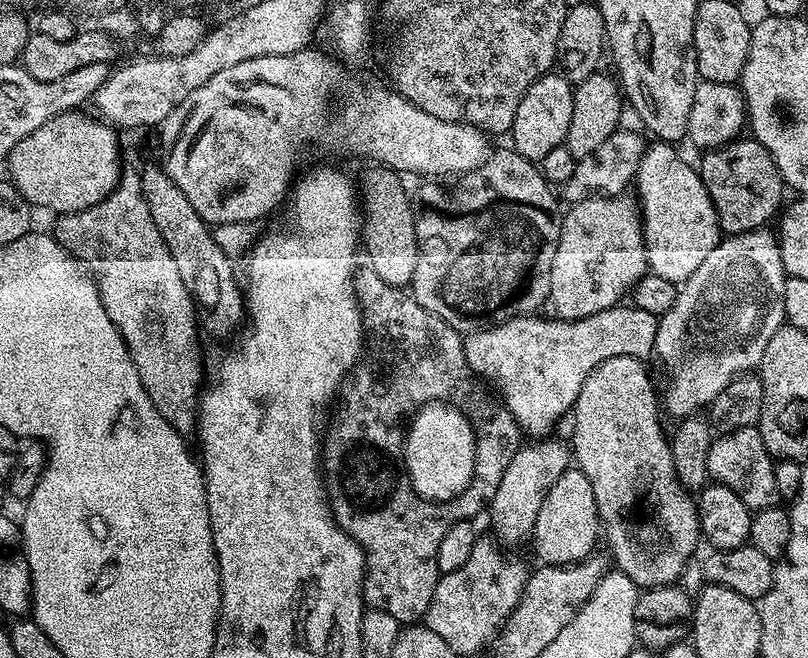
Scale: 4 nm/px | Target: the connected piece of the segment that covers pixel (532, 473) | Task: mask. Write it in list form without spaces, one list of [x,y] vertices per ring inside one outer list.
[[[540,438],[535,442],[528,442],[532,444],[525,443],[514,454],[514,458],[510,458],[506,474],[502,474],[502,482],[490,502],[491,531],[501,545],[520,544],[523,540],[525,543],[531,537],[538,510],[542,510],[542,498],[546,498],[550,486],[554,486],[554,482],[558,482],[558,478],[562,478],[562,474],[570,466],[569,445],[563,439],[552,439]]]

